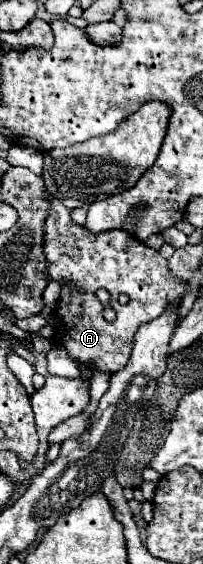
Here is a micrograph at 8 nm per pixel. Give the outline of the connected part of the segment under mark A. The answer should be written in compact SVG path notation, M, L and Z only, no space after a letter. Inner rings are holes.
M49 198L51 212L47 218L45 234L45 256L47 256L47 276L49 280L73 282L83 288L83 292L71 292L65 288L59 298L59 308L55 314L55 344L61 344L69 358L79 364L89 364L91 368L103 372L119 372L133 346L133 336L137 328L161 314L165 304L175 302L187 290L187 284L177 282L167 268L167 260L143 242L137 244L129 230L113 230L99 234L99 238L89 238L83 226L77 226L69 218L69 210L61 206L55 198ZM105 288L109 292L109 306L115 310L115 320L105 322L105 306L97 298L97 290Z

